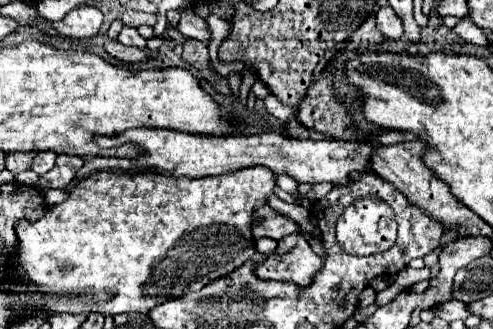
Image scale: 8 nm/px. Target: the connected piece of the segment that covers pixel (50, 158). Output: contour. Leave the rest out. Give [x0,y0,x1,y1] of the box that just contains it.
[33,150,57,174]

